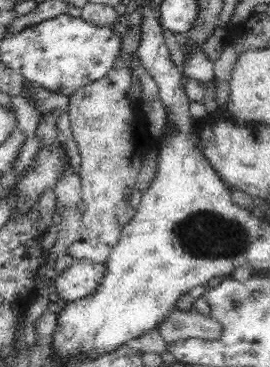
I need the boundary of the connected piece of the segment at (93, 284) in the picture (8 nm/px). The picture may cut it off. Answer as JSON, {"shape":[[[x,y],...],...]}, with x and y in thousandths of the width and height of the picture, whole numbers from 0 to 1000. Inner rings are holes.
{"shape":[[[274,708],[204,755],[204,793],[248,823],[326,809],[363,787],[389,744],[389,717]]]}

